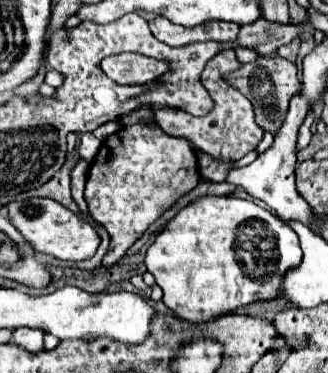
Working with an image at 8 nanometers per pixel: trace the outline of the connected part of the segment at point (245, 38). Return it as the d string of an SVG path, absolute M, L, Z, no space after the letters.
M255 20L255 24L245 24L239 32L237 42L247 48L255 48L259 54L273 54L279 46L291 42L305 30L305 24L279 24L269 20Z

